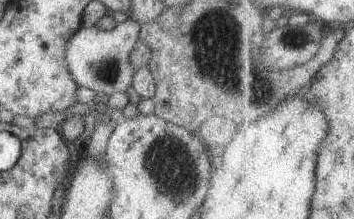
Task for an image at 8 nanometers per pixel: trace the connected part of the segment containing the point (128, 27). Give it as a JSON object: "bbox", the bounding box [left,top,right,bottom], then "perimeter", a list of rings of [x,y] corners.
{"bbox":[66,18,141,98],"perimeter":[[[130,18],[117,23],[116,28],[101,31],[95,26],[80,28],[66,44],[66,64],[70,68],[76,84],[90,88],[101,98],[107,98],[132,87],[132,78],[136,69],[130,62],[130,52],[139,41],[141,25]]]}

